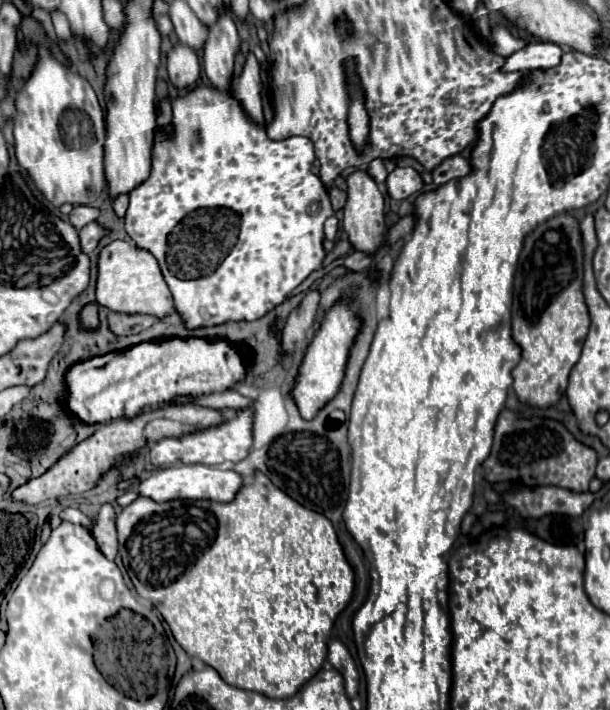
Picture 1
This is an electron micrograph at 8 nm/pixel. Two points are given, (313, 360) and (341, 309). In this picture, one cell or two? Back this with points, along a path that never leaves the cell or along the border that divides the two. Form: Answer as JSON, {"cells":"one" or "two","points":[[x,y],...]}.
{"cells":"one","points":[[318,354],[335,316]]}

